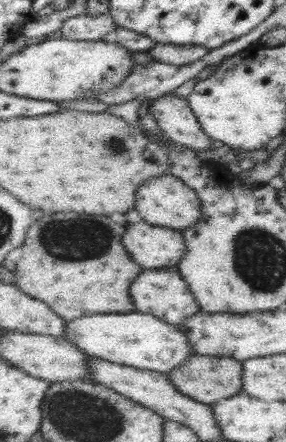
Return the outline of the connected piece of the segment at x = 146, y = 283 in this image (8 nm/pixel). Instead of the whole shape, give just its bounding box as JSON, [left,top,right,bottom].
[131,267,202,326]

